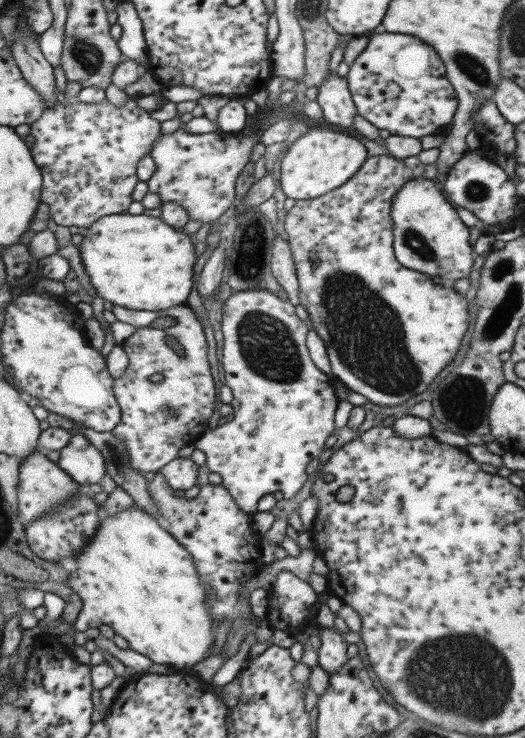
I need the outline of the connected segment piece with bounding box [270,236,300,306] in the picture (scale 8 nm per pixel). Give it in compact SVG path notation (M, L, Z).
M280 236L274 240L270 266L278 284L287 292L288 301L294 306L298 306L300 304L299 286L292 251L289 242Z

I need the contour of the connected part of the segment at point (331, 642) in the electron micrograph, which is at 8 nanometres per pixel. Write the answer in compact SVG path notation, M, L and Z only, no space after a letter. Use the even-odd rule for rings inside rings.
M319 628L320 649L318 662L330 674L338 672L344 664L349 662L347 646L344 637L336 633L332 628Z

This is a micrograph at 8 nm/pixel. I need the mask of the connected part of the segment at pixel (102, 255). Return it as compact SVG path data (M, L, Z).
M130 213L112 214L98 218L88 229L80 231L84 240L78 248L90 283L104 300L128 309L158 310L186 305L190 290L194 288L194 266L196 248L194 239L182 229L174 228L160 219L149 215Z

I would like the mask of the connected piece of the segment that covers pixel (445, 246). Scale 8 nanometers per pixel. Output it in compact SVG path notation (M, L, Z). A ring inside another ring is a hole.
M423 176L411 177L398 194L392 198L392 221L394 221L393 249L396 260L404 267L428 274L440 276L442 280L460 280L468 278L474 264L476 252L470 245L470 229L462 222L453 203L448 202L447 196L439 183Z

